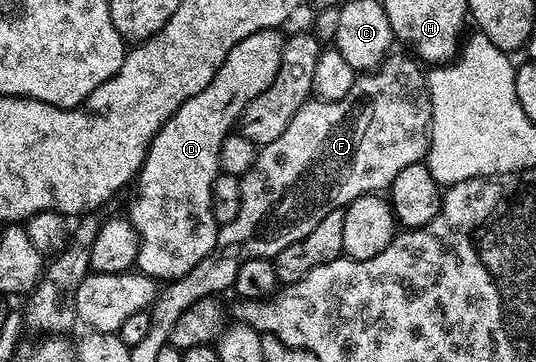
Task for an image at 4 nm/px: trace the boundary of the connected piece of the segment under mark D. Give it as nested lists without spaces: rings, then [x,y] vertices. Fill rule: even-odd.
[[[266,28],[257,34],[249,34],[249,38],[241,38],[241,42],[237,42],[237,46],[229,50],[225,62],[221,62],[209,86],[205,86],[201,94],[193,94],[193,98],[183,103],[151,139],[151,145],[147,147],[147,157],[143,159],[143,167],[137,177],[139,193],[131,204],[129,219],[139,235],[138,271],[152,280],[170,282],[181,278],[189,274],[189,270],[193,270],[193,266],[197,266],[201,258],[205,258],[215,249],[221,226],[215,221],[211,209],[211,184],[221,172],[219,147],[227,136],[232,135],[245,106],[249,106],[249,102],[253,102],[257,94],[265,91],[273,78],[277,78],[285,43],[284,33],[281,33],[282,31]]]

